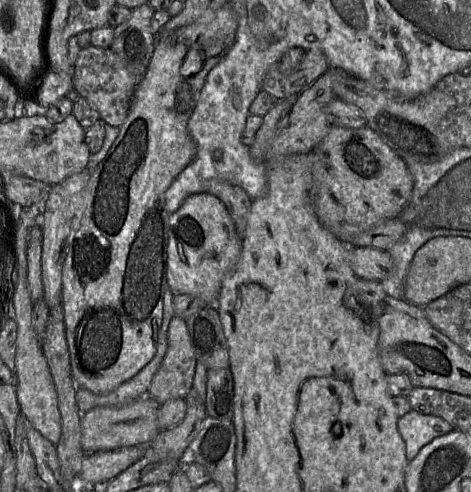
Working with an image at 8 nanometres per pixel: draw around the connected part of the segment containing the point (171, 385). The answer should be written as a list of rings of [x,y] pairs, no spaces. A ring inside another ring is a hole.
[[[176,314],[171,319],[168,329],[168,348],[165,357],[155,373],[148,395],[162,405],[170,399],[183,398],[193,388],[197,357],[184,318]]]

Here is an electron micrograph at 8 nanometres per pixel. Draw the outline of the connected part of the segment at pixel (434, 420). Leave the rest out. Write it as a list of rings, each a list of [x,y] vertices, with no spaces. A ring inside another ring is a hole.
[[[411,409],[398,418],[398,430],[406,444],[406,457],[412,461],[419,451],[432,440],[454,428],[443,418],[419,413]]]

